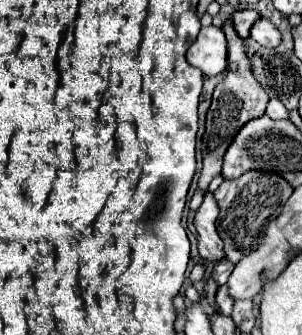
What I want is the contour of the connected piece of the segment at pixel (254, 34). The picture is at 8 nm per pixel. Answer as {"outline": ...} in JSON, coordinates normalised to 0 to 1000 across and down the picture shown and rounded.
{"outline":[[[861,57],[861,63],[834,81],[828,110],[834,110],[841,122],[854,122],[868,140],[894,140],[894,146],[907,146],[907,140],[921,140],[921,134],[934,128],[927,93],[921,93],[921,87],[901,75],[901,63],[887,63],[887,57]]]}

